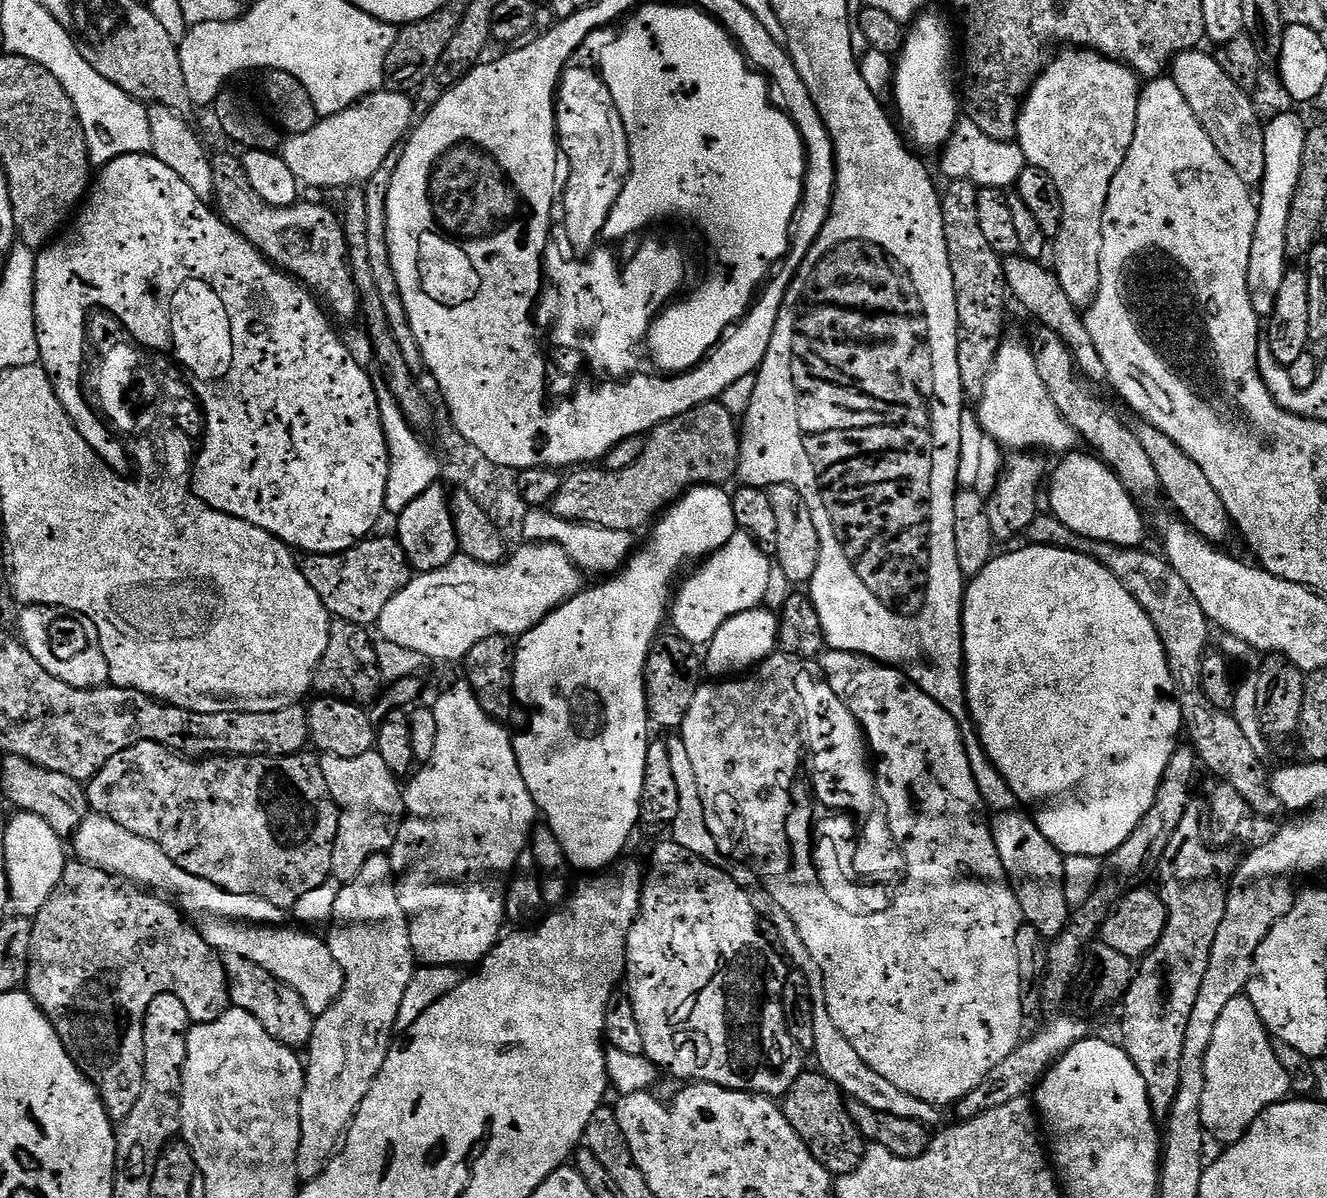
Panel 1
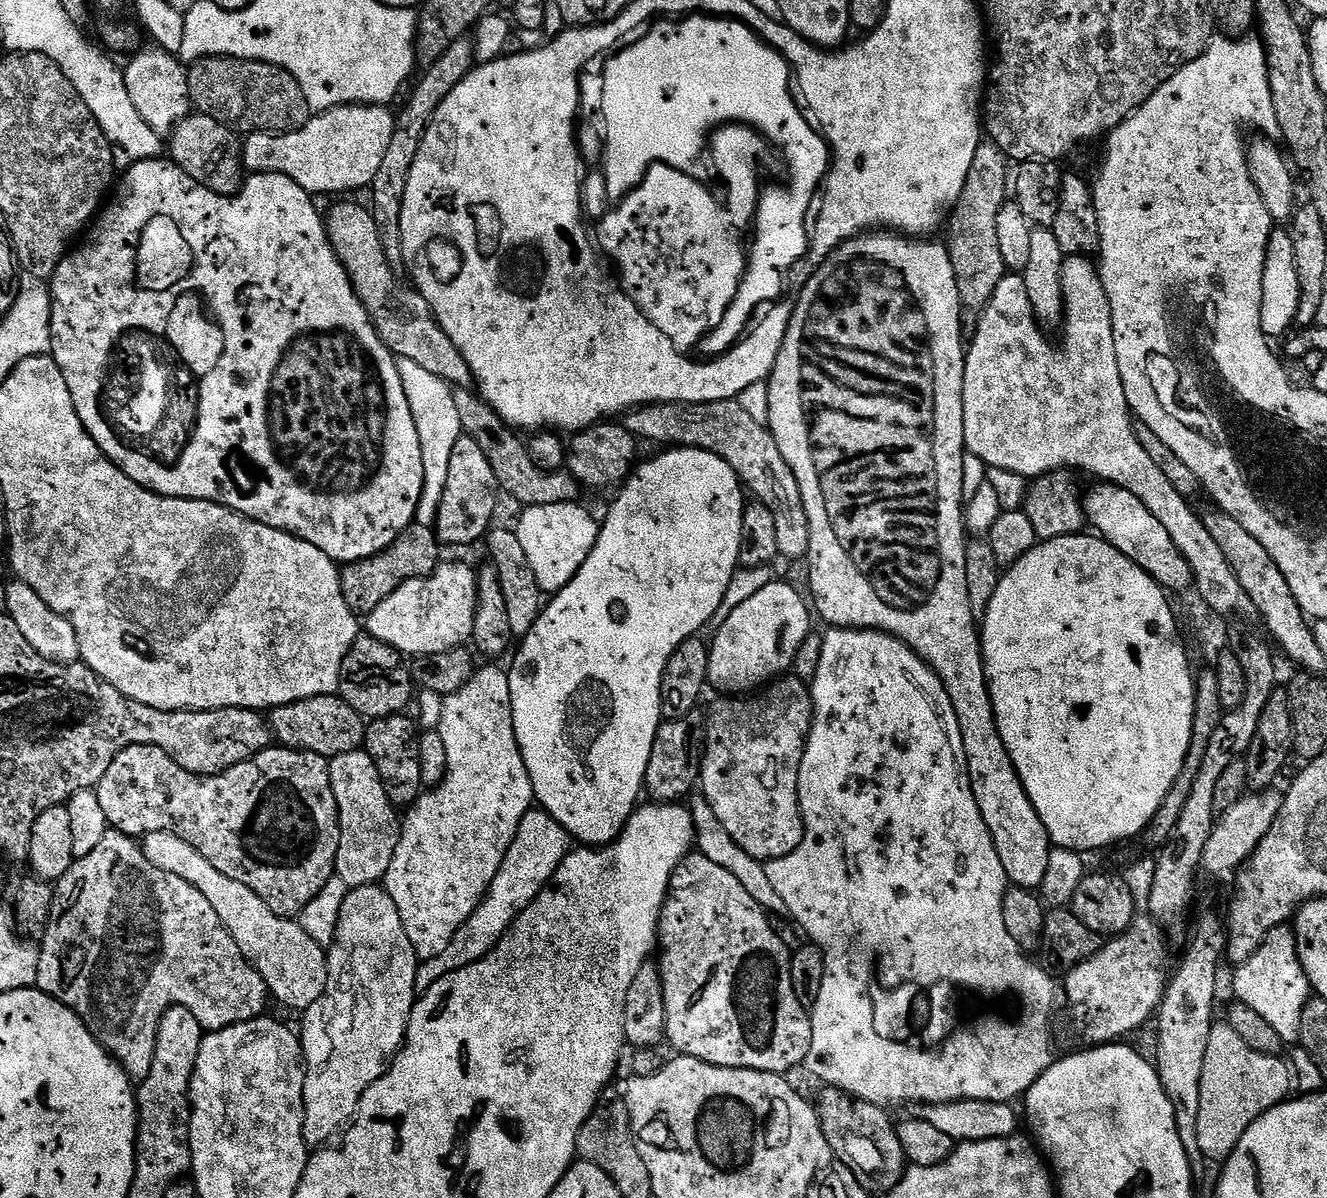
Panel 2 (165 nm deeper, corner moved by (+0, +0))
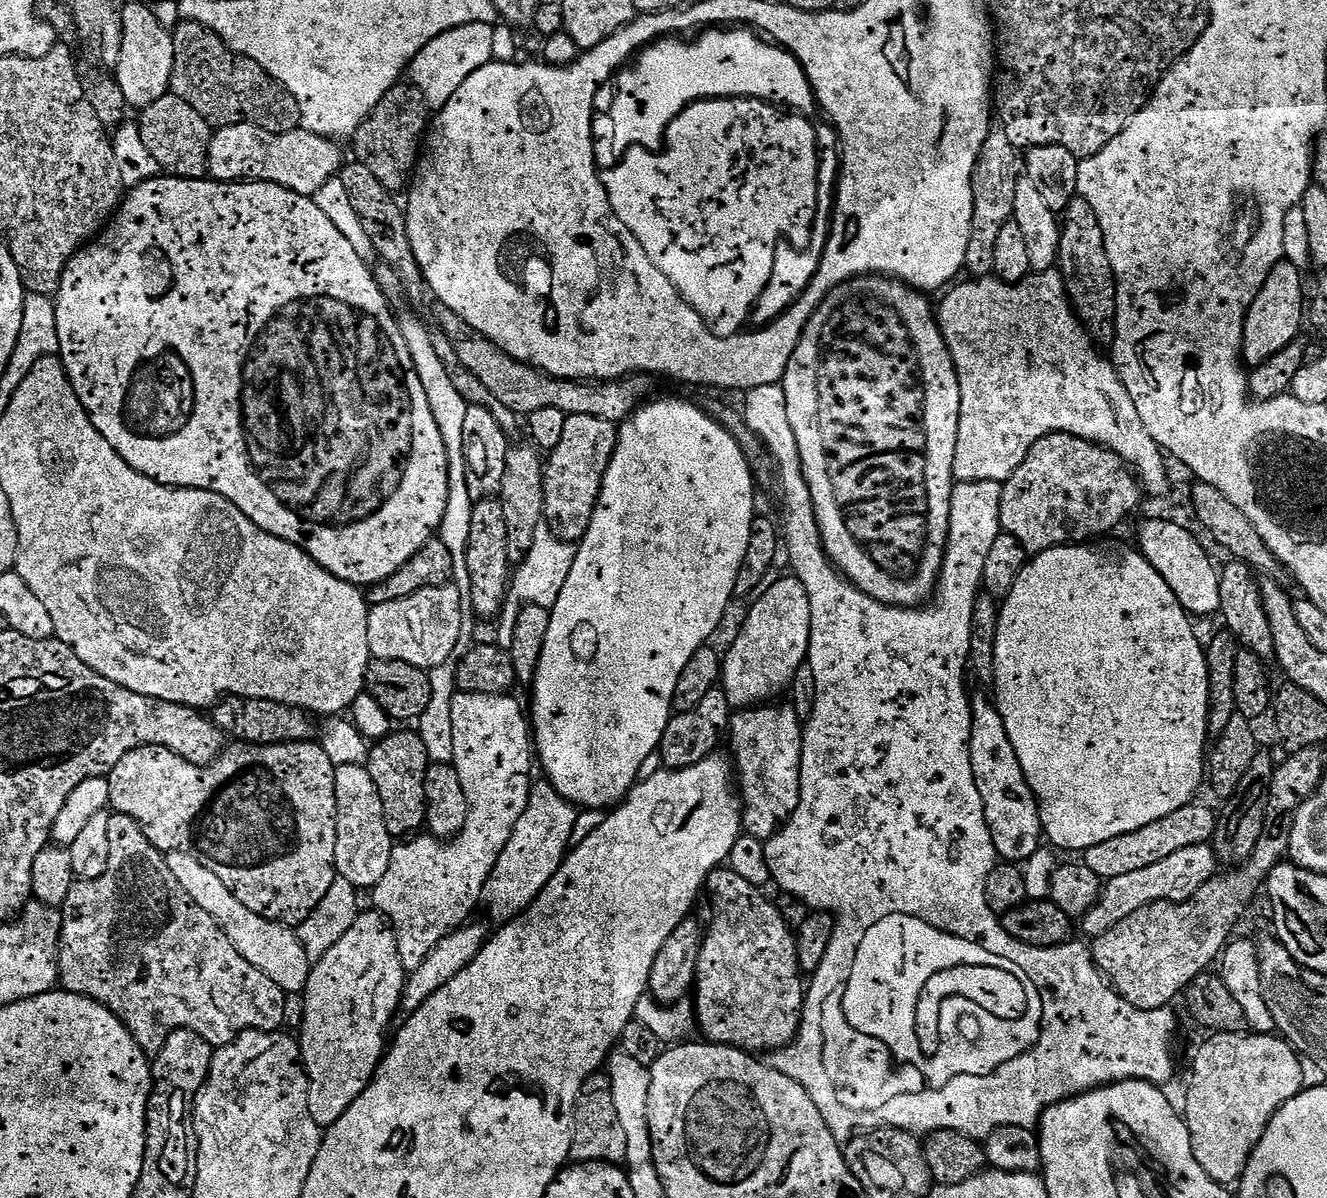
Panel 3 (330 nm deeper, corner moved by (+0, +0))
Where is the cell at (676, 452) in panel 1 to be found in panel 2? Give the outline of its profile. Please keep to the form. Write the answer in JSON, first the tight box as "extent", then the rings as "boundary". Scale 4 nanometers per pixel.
{"extent":[453,388,582,508],"boundary":[[[453,388],[454,407],[458,409],[458,422],[463,435],[474,438],[478,442],[482,454],[486,454],[486,462],[490,462],[490,470],[494,470],[494,478],[499,491],[505,496],[512,496],[521,506],[529,508],[530,506],[554,506],[555,504],[570,504],[581,499],[582,486],[573,478],[571,472],[561,470],[559,472],[543,472],[534,466],[534,458],[530,458],[528,445],[522,439],[519,440],[517,433],[509,428],[503,420],[497,416],[496,412],[487,402],[481,400],[479,395],[472,388]]]}

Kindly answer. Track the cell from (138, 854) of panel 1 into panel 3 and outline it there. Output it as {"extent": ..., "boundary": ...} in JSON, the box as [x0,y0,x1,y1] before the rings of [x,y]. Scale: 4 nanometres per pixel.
{"extent":[166,852,313,994],"boundary":[[[169,852],[166,859],[174,878],[178,878],[178,883],[182,885],[182,890],[186,890],[186,894],[190,894],[190,898],[194,898],[194,902],[198,902],[198,906],[202,906],[202,910],[206,910],[206,914],[210,914],[214,922],[218,922],[226,938],[230,938],[234,950],[238,950],[238,954],[242,954],[242,958],[246,958],[250,966],[262,970],[262,974],[266,974],[270,982],[278,982],[285,994],[303,993],[308,985],[308,976],[312,973],[313,961],[308,959],[299,935],[293,929],[262,918],[254,914],[254,910],[246,910],[246,906],[242,906],[242,902],[234,898],[226,882],[222,882],[222,878],[214,874],[214,870],[206,870],[206,866],[198,862],[198,858],[181,852]]]}

